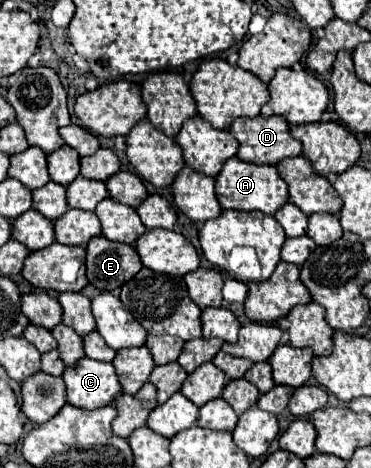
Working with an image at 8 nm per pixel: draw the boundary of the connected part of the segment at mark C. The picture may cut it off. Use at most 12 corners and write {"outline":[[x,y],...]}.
{"outline":[[84,357],[62,377],[68,403],[110,405],[122,393],[112,363]]}

